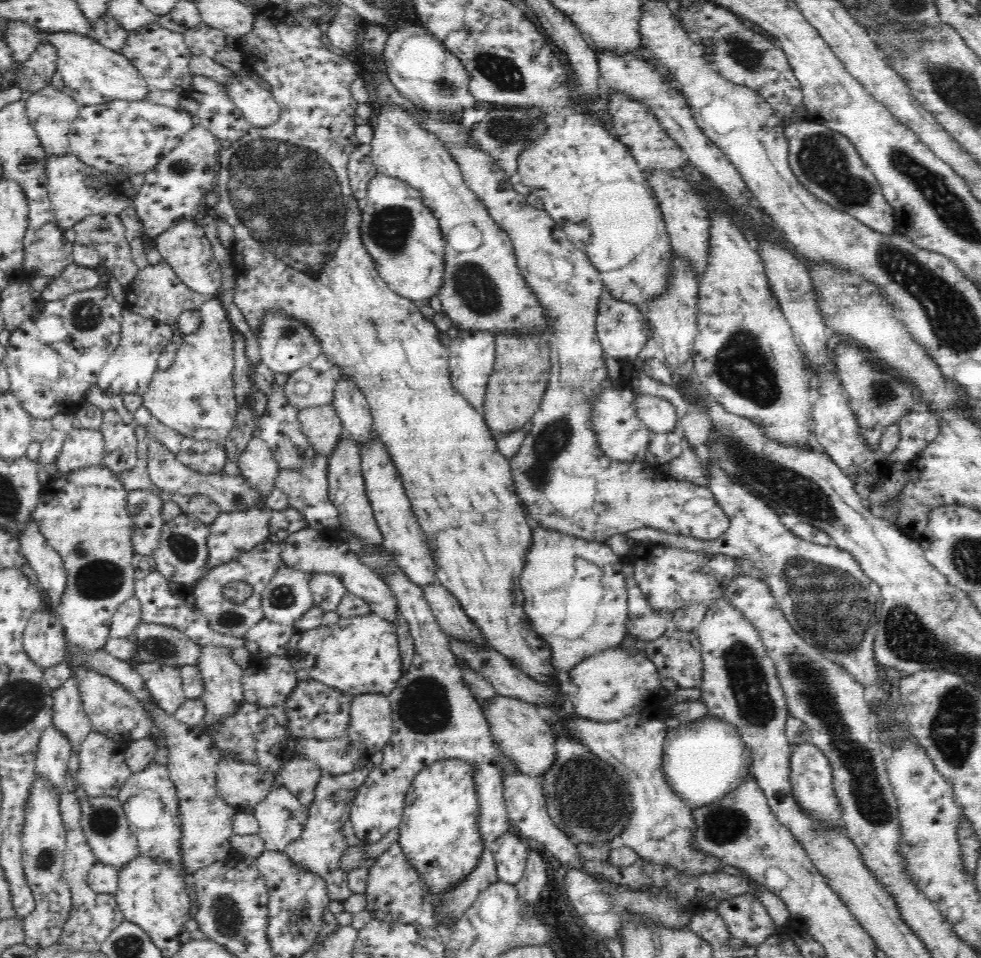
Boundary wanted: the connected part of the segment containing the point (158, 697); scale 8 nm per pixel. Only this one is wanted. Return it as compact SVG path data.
M145 662L136 666L151 698L171 716L187 699L184 694L181 667L162 663Z

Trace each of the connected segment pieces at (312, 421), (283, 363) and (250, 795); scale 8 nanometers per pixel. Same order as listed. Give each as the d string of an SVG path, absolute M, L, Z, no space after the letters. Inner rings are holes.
M328 404L328 406L304 408L299 412L298 418L302 432L316 452L330 457L343 433L343 424L335 407Z
M276 310L264 315L257 337L258 343L260 343L261 361L266 368L275 373L281 372L289 375L298 368L310 364L316 356L323 353L322 344L306 323Z
M222 751L218 760L218 770L216 770L216 787L221 799L234 809L255 808L266 796L275 788L277 775L266 770L261 770L256 764L241 762L228 752Z

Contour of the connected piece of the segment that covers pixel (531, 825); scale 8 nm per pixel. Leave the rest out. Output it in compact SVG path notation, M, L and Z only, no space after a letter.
M521 771L506 774L503 776L503 797L507 807L508 820L518 836L533 846L552 852L562 866L572 866L573 869L584 870L584 861L580 857L579 846L572 844L566 834L552 823L548 815L540 778L527 776Z

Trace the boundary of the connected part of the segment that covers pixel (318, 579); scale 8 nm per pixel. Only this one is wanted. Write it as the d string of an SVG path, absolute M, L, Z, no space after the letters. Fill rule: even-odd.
M314 573L310 578L310 591L314 597L314 607L330 612L337 610L348 590L340 577L332 573Z

